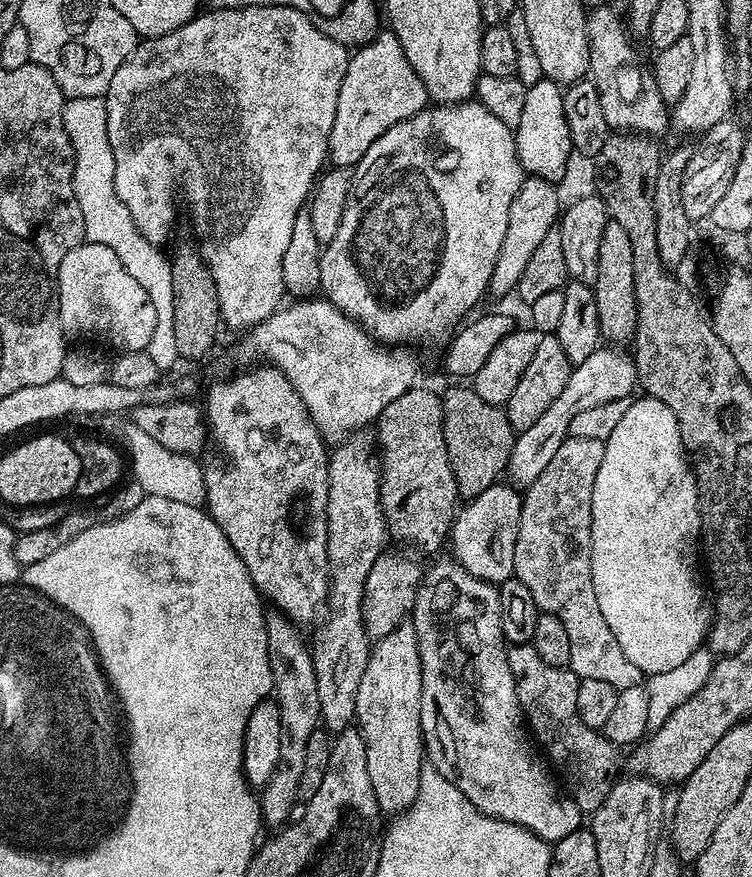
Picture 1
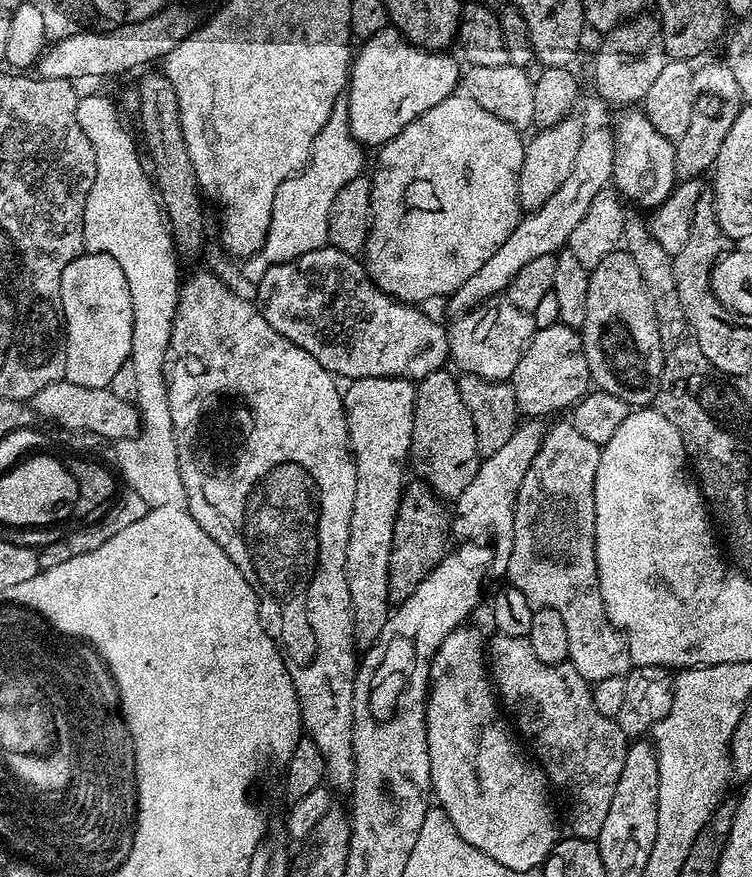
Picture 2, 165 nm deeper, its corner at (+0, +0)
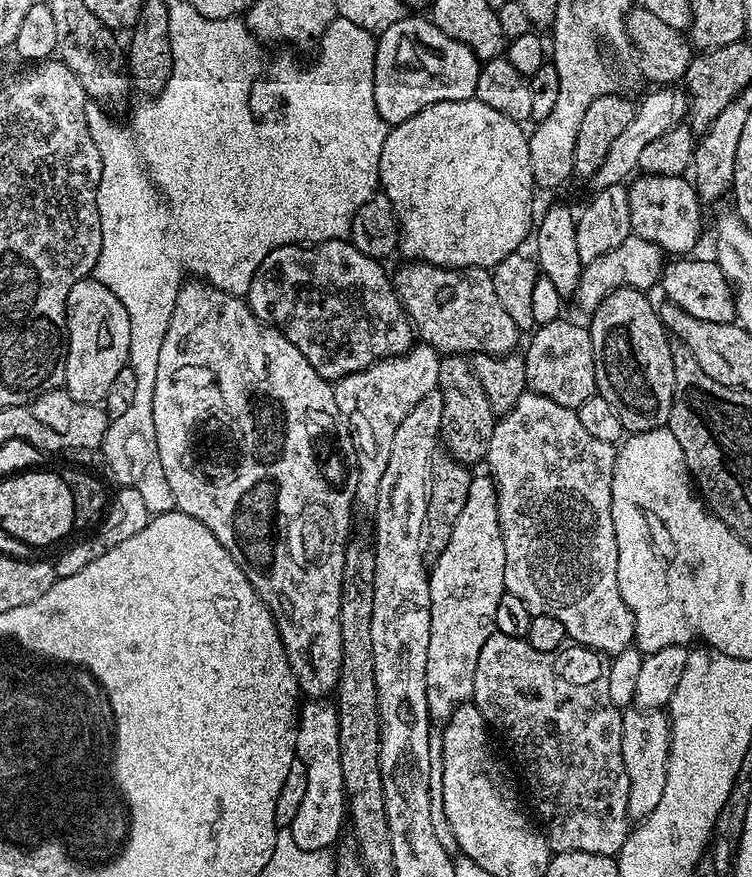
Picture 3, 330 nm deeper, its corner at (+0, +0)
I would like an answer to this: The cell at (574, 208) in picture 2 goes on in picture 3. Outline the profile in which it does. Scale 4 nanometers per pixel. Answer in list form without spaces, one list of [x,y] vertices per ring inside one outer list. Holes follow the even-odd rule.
[[[660,86],[652,90],[656,92],[650,93],[644,101],[639,101],[635,118],[630,122],[630,126],[626,126],[626,130],[622,130],[622,134],[618,134],[618,138],[614,138],[610,145],[610,154],[606,154],[602,166],[598,166],[594,174],[597,189],[624,184],[637,171],[643,148],[650,146],[654,138],[660,138],[685,119],[690,100],[678,89],[676,86]]]

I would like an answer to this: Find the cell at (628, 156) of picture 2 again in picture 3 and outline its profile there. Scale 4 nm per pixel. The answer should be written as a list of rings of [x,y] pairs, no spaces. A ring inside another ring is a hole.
[[[640,174],[627,185],[627,190],[630,198],[632,235],[641,236],[646,242],[654,242],[665,254],[671,254],[676,258],[691,253],[688,251],[700,240],[700,211],[702,211],[701,202],[696,196],[691,179],[684,176]]]

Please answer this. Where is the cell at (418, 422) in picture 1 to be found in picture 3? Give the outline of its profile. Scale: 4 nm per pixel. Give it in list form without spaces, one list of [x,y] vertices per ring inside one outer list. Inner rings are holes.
[[[464,354],[441,355],[438,366],[438,382],[436,387],[442,394],[442,426],[440,440],[446,447],[447,455],[459,460],[465,466],[473,466],[488,455],[490,438],[494,434],[497,415],[492,411],[490,398],[486,398],[486,390],[482,390],[482,382],[478,382],[478,374],[474,374],[469,357]]]

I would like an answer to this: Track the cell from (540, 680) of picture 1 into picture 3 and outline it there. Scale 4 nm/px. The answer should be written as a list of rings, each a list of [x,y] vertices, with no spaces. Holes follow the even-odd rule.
[[[495,631],[478,654],[478,663],[474,670],[474,686],[471,699],[489,727],[502,732],[512,750],[513,756],[520,764],[527,782],[530,784],[539,812],[550,822],[546,827],[548,846],[553,853],[557,852],[589,852],[615,857],[628,840],[630,831],[629,810],[629,775],[626,774],[625,763],[622,759],[622,722],[623,711],[611,701],[610,697],[610,666],[611,661],[605,653],[598,653],[592,648],[584,648],[577,644],[568,644],[558,651],[542,651],[530,646],[525,638],[510,638],[506,634]]]

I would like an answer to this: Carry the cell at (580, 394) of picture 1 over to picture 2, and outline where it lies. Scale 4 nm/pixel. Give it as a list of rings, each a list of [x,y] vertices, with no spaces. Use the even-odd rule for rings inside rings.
[[[528,418],[517,424],[514,435],[500,449],[481,459],[478,474],[474,474],[474,482],[470,482],[470,486],[466,486],[466,490],[462,490],[462,494],[454,502],[454,519],[450,528],[455,535],[456,532],[460,535],[461,541],[472,542],[477,538],[488,538],[484,536],[496,539],[490,565],[493,573],[507,573],[518,490],[522,486],[522,478],[526,478],[526,470],[530,470],[530,462],[534,462],[534,454],[538,454],[542,446],[545,431],[545,421],[540,418]]]

